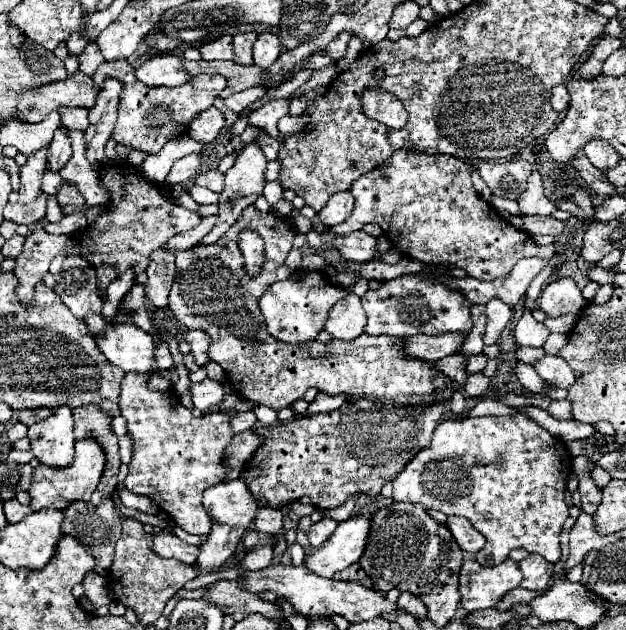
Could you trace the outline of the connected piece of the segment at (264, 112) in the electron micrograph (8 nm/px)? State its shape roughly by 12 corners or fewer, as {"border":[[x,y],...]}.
{"border":[[274,99],[248,115],[248,123],[278,137],[288,99]]}

